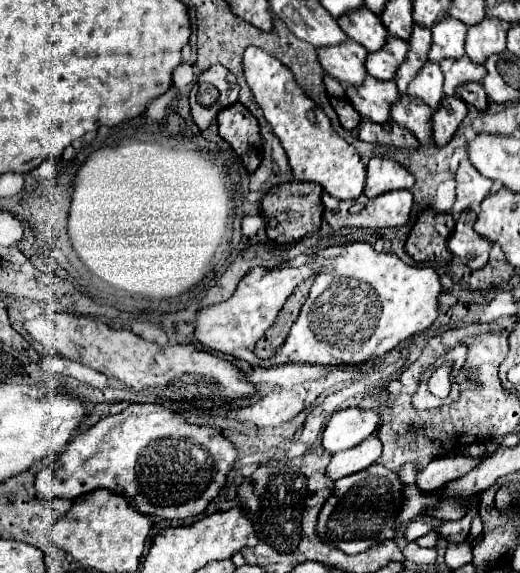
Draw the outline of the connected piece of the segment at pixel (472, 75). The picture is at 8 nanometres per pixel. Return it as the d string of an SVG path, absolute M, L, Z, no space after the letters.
M458 57L458 59L442 59L440 69L444 73L444 93L454 95L456 87L466 83L466 81L478 81L482 83L484 79L484 65L476 65L470 61L470 57Z

